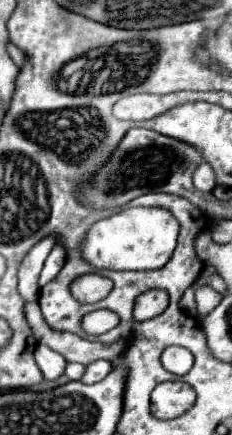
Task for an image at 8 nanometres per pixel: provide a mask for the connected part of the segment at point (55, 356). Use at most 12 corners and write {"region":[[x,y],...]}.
{"region":[[37,346],[37,360],[45,380],[57,380],[67,360],[47,346]]}

